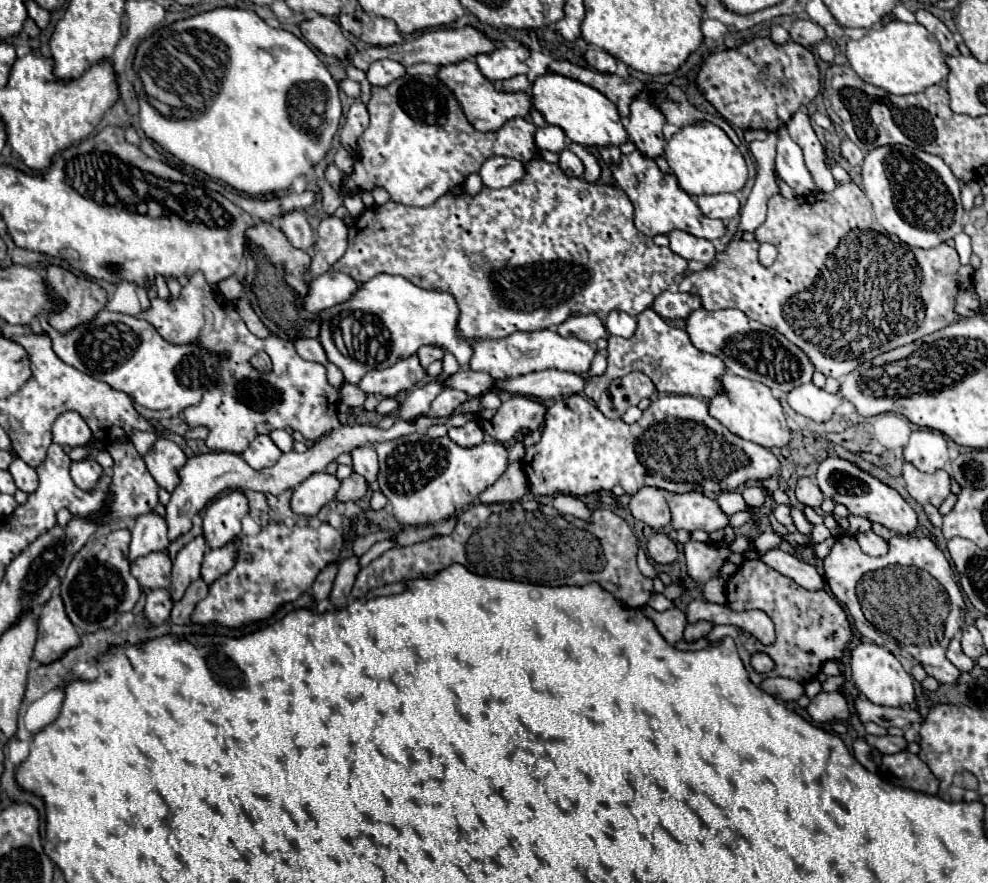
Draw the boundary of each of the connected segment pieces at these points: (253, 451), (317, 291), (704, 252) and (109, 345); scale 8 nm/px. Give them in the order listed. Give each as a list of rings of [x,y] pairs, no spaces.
[[[259,435],[251,441],[247,451],[243,451],[243,459],[253,467],[253,469],[263,469],[275,465],[275,461],[281,457],[281,449],[273,443],[269,435]]]
[[[327,271],[309,281],[309,291],[301,301],[303,309],[309,313],[329,309],[331,305],[347,301],[347,297],[351,297],[351,293],[355,293],[357,287],[359,283],[351,281],[351,277],[347,277],[345,273]]]
[[[671,231],[669,235],[669,241],[671,241],[671,251],[685,257],[687,261],[695,259],[695,261],[701,261],[701,263],[711,263],[717,255],[715,251],[715,245],[707,239],[699,239],[691,233],[685,233],[685,231]]]
[[[107,309],[99,311],[89,323],[77,325],[67,333],[53,329],[43,315],[37,319],[43,331],[51,337],[55,353],[67,365],[73,365],[81,373],[105,381],[113,389],[125,391],[141,409],[145,409],[143,413],[167,409],[171,415],[177,415],[185,407],[197,405],[203,393],[219,383],[219,365],[227,357],[207,351],[197,341],[187,345],[169,343],[147,321]]]

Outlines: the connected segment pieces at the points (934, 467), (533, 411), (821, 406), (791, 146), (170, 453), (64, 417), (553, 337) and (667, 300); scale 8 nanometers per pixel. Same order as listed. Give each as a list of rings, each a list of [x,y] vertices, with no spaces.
[[[917,429],[911,433],[911,439],[903,453],[905,461],[913,463],[919,471],[935,473],[945,467],[949,459],[947,441],[939,431],[931,429]]]
[[[513,395],[507,399],[489,419],[491,431],[487,431],[495,441],[509,441],[519,431],[529,429],[535,431],[543,421],[543,405],[523,395]]]
[[[807,383],[789,391],[787,403],[805,417],[811,417],[815,421],[825,421],[831,417],[833,409],[841,403],[841,397],[829,395],[827,391],[815,387],[813,383]]]
[[[786,125],[775,131],[779,136],[777,143],[777,159],[775,159],[775,175],[785,181],[797,195],[807,195],[815,191],[813,179],[803,163],[803,153],[801,147],[791,141],[787,135]]]
[[[155,441],[155,445],[145,453],[143,459],[157,485],[165,487],[167,491],[175,489],[175,485],[179,483],[175,471],[187,461],[181,447],[173,441]]]
[[[65,411],[61,413],[53,423],[53,443],[69,445],[69,447],[81,447],[89,443],[91,431],[87,429],[87,423],[79,413]]]
[[[543,329],[533,333],[513,333],[505,339],[477,339],[471,343],[473,355],[469,361],[469,367],[473,371],[489,373],[493,379],[503,377],[517,377],[531,371],[545,371],[545,369],[559,369],[559,371],[573,371],[581,373],[587,371],[593,363],[593,357],[597,355],[595,347],[579,341],[575,337],[559,337],[555,331]]]
[[[663,291],[655,301],[653,301],[655,313],[661,317],[669,319],[685,319],[691,311],[701,309],[701,297],[691,295],[691,293],[681,293],[681,291]]]

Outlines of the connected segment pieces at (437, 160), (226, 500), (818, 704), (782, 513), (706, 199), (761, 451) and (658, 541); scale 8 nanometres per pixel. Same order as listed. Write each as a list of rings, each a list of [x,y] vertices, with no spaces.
[[[405,75],[401,79],[395,79],[391,85],[387,87],[373,87],[371,89],[371,101],[367,103],[367,111],[369,111],[369,117],[371,117],[371,123],[369,127],[365,129],[365,133],[359,137],[359,159],[355,159],[353,163],[353,171],[351,173],[343,173],[341,177],[341,183],[343,183],[343,193],[363,193],[363,191],[373,191],[377,187],[383,187],[389,195],[391,195],[391,201],[399,203],[399,205],[413,205],[413,207],[429,207],[433,205],[441,195],[445,195],[449,189],[453,189],[453,185],[459,185],[469,173],[475,173],[481,169],[483,161],[491,159],[491,157],[511,157],[511,159],[519,159],[523,163],[529,163],[535,155],[537,155],[537,147],[535,147],[535,131],[537,127],[533,123],[529,123],[527,119],[523,117],[515,117],[511,121],[507,121],[499,131],[477,131],[463,115],[459,103],[455,101],[453,93],[433,75],[433,77],[427,77],[427,75]]]
[[[229,491],[207,505],[203,515],[203,537],[209,547],[223,547],[241,533],[241,517],[247,513],[247,497],[241,491]]]
[[[821,691],[819,695],[815,695],[807,707],[809,715],[813,721],[847,721],[849,717],[849,703],[847,697],[839,691],[831,691],[825,693]]]
[[[777,505],[773,513],[775,513],[777,521],[779,521],[779,523],[783,523],[785,527],[793,525],[793,519],[791,519],[791,509],[789,509],[789,505]]]
[[[719,193],[719,195],[701,195],[697,197],[699,209],[711,219],[733,219],[739,213],[739,199],[733,193]]]
[[[583,395],[565,397],[547,407],[541,439],[535,445],[527,447],[521,465],[535,495],[569,493],[577,497],[601,489],[613,489],[615,485],[621,485],[627,495],[635,495],[641,487],[647,485],[665,489],[669,493],[701,491],[713,495],[719,491],[735,491],[741,483],[747,483],[751,479],[765,479],[779,471],[779,461],[769,449],[729,433],[707,413],[707,401],[691,395],[657,397],[651,407],[643,411],[643,419],[633,425],[627,425],[621,419],[603,417],[603,413]]]
[[[655,533],[649,541],[647,541],[647,555],[655,561],[655,563],[673,563],[679,555],[675,541],[665,535],[665,533]]]

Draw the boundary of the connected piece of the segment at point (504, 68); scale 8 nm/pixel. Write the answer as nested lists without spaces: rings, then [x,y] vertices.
[[[523,45],[515,49],[499,47],[493,53],[477,55],[475,63],[489,81],[499,81],[499,79],[511,79],[515,75],[527,73],[527,65],[525,65],[527,57],[529,57],[529,49]]]

